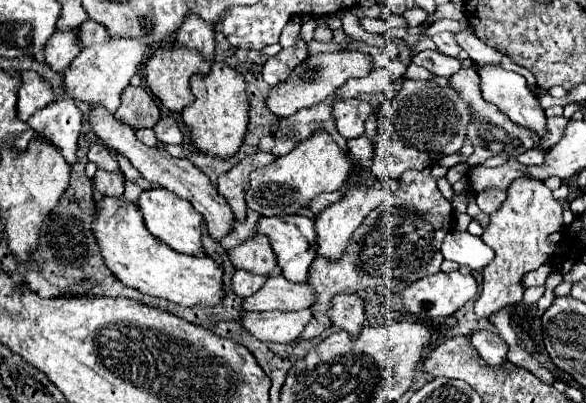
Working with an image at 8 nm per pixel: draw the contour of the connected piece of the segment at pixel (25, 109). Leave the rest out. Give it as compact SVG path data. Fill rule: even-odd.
M23 71L21 73L21 89L19 89L19 101L17 101L17 113L19 119L27 121L35 111L51 105L55 101L55 91L49 81L45 81L35 71Z

